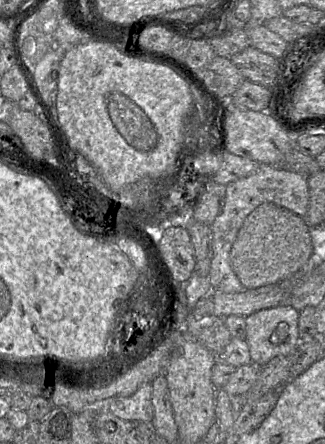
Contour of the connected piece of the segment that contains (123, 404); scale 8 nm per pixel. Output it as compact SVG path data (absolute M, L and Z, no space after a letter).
M144 383L128 397L114 397L110 402L109 410L123 420L151 422L153 418L151 393L151 383Z

